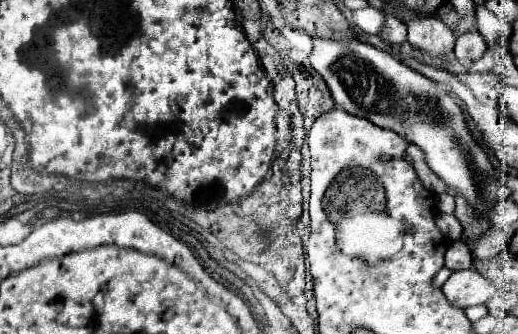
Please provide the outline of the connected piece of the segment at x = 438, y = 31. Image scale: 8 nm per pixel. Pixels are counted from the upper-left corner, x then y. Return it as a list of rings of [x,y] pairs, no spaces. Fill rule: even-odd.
[[[418,17],[408,23],[408,43],[418,51],[440,57],[454,49],[454,33],[436,17]]]

